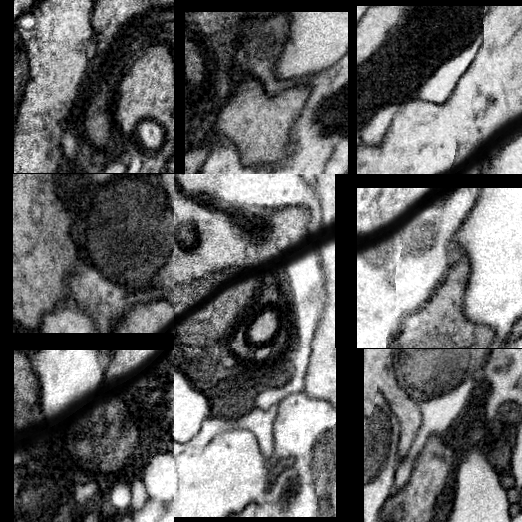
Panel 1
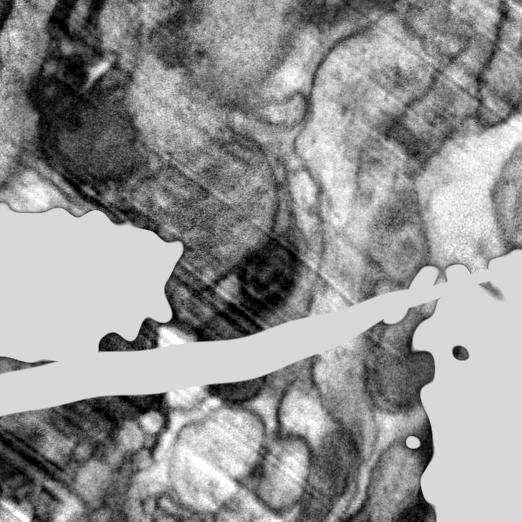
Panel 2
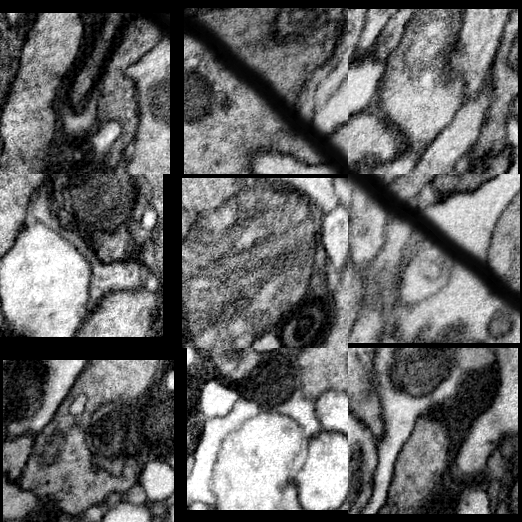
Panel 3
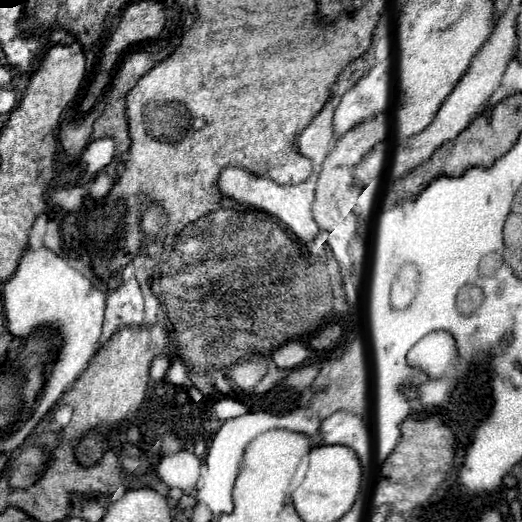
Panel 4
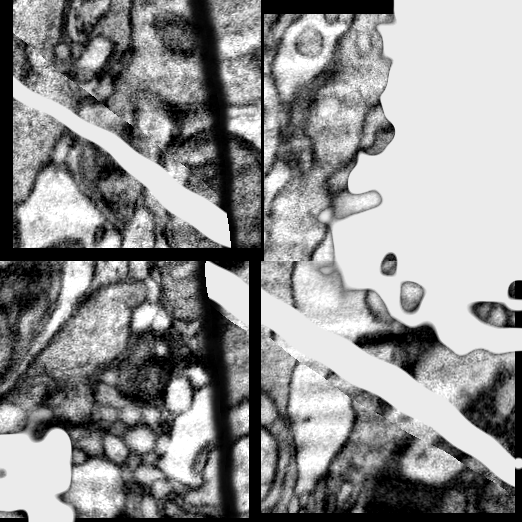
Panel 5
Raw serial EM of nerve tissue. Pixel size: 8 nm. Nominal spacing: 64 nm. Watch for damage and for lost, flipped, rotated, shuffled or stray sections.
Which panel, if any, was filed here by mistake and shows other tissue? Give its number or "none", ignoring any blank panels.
none

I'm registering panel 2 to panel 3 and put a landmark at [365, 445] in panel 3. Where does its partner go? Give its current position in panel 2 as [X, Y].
[342, 450]

